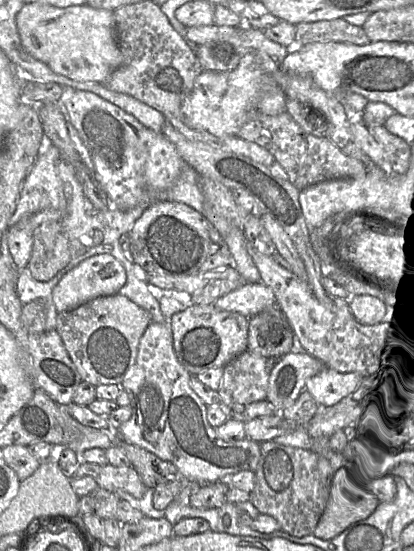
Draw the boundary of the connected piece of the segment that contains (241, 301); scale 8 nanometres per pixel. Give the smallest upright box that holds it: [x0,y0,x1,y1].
[213,282,276,318]

